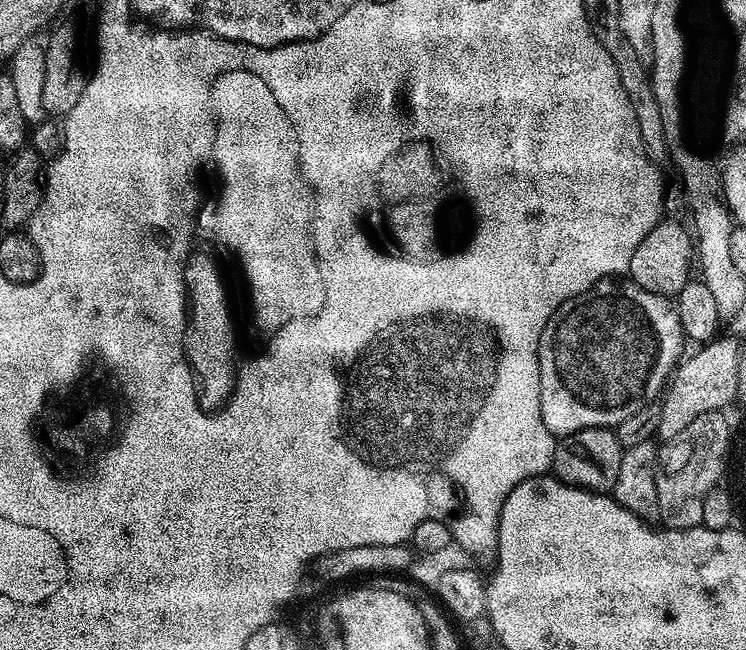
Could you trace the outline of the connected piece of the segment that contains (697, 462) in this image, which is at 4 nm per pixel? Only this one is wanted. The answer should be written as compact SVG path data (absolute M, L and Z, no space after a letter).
M720 412L698 414L682 434L674 434L674 438L663 441L656 454L656 485L658 486L659 523L665 529L698 528L702 525L702 502L706 494L719 482L721 453L726 448L726 432L729 421L723 420Z

